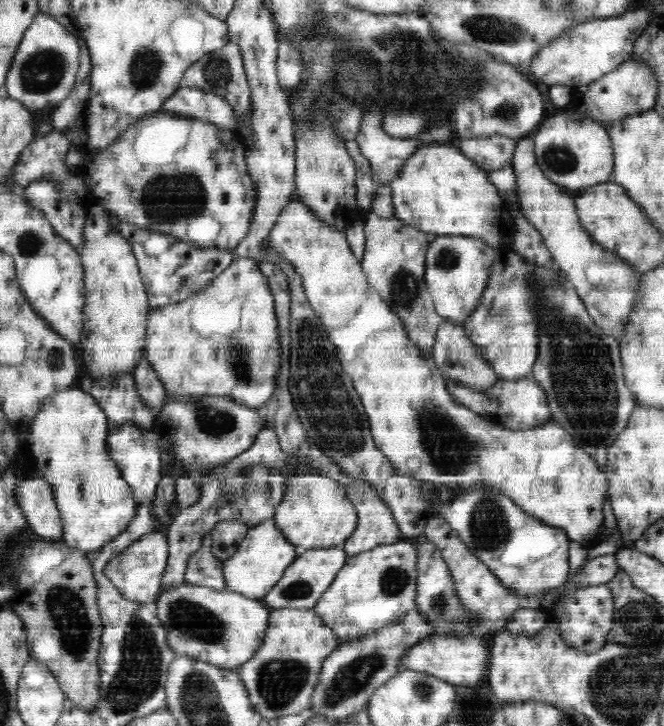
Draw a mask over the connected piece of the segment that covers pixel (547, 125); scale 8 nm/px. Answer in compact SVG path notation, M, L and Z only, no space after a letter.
M560 113L542 122L532 133L538 168L550 181L572 192L610 181L613 176L613 148L608 131L600 123L576 114Z

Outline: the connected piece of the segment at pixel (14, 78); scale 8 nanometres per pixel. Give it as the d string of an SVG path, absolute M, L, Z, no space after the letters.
M39 12L24 31L6 75L4 94L20 101L29 110L57 106L75 85L80 60L78 36L52 15Z

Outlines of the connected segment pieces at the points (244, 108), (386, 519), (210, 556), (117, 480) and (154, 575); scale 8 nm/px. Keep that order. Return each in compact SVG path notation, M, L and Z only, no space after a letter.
M229 41L223 48L214 50L193 62L184 71L181 86L197 88L204 92L224 97L234 109L237 118L246 122L250 118L250 114L252 114L252 97L242 55L241 49L236 43Z
M346 474L340 478L339 482L344 485L346 497L354 503L358 515L356 530L342 546L349 557L372 550L378 545L394 544L394 542L398 542L403 538L394 517L392 517L392 509L390 509L388 503L384 502L384 499L378 497L378 493L372 485L360 479L353 479Z
M209 534L201 542L200 550L192 554L186 572L185 582L196 586L207 586L216 590L225 590L223 563L211 550L212 539Z
M70 387L65 390L60 390L60 392L56 392L54 396L49 397L43 402L41 409L36 413L34 420L31 422L30 433L27 438L22 441L23 452L28 456L30 470L35 471L39 478L45 480L50 485L54 500L56 501L59 513L62 517L63 541L66 545L72 546L73 549L81 550L81 552L84 553L87 553L88 551L97 551L105 544L108 544L112 539L116 538L116 536L123 534L124 530L127 530L128 528L128 523L134 518L137 511L138 503L133 498L130 485L124 481L120 469L116 467L116 463L114 463L114 461L110 459L110 455L108 455L108 434L110 434L111 429L112 428L108 425L108 417L106 416L104 409L98 405L98 401L96 401L90 394L84 392L84 390L81 390L80 387Z
M154 532L140 538L118 556L111 558L102 572L112 581L112 584L116 585L116 589L124 595L124 598L153 605L160 594L161 580L167 567L168 556L167 536L164 532Z

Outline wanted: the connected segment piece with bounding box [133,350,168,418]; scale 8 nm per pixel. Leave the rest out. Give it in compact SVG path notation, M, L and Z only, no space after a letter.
M146 350L141 352L140 360L135 366L133 374L139 398L144 401L144 405L152 407L154 415L158 418L168 395L160 381L160 375L152 369L150 361L146 358Z

